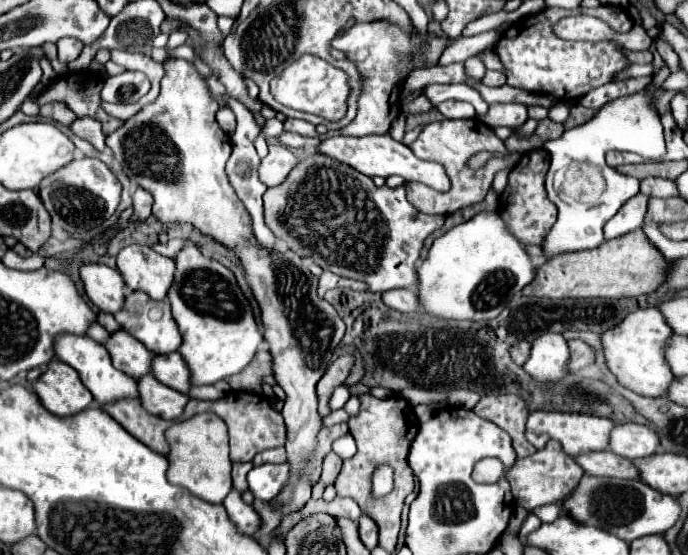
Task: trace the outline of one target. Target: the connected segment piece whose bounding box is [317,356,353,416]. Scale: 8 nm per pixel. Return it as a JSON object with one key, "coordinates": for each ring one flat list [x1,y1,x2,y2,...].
{"coordinates":[[341,356,339,360,335,360,329,370,325,372,325,376,317,382,317,398,319,398,319,414,327,416,329,414,329,398,333,394,333,390,345,382,349,370,353,364,353,356]]}

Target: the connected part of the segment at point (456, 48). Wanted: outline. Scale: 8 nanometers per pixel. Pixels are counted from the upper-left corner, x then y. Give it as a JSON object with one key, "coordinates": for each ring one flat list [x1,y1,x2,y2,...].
{"coordinates":[[489,30,489,32,483,32,483,34,477,34,477,36,471,36,471,38,457,38,441,56,439,60,439,66,449,66,449,64,455,64,455,62,465,62,467,58,475,56,477,52,483,52,487,48,491,48,497,40,499,40,499,34,501,30]]}

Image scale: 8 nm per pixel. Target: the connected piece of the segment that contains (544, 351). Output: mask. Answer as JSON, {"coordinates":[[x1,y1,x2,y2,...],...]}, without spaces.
{"coordinates":[[547,332,539,336,531,346,531,356,523,364,525,372,529,372,537,382,561,380,567,372,567,340,561,334]]}

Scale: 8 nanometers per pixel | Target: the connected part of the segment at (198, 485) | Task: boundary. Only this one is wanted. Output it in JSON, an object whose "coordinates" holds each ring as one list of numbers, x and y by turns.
{"coordinates":[[199,414,183,422,175,422,165,432,169,444,169,472,167,478,171,484,187,488,193,496,221,504,231,490,231,460,229,460,229,440,227,424,215,414]]}

